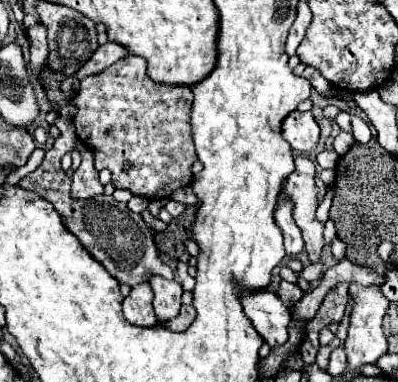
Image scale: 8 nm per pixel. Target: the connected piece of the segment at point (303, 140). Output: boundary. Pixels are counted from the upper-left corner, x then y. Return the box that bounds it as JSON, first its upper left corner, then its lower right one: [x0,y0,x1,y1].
[282,111,320,153]

